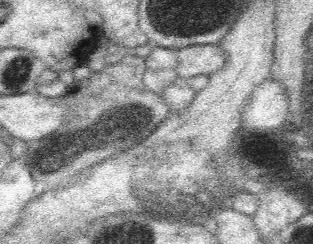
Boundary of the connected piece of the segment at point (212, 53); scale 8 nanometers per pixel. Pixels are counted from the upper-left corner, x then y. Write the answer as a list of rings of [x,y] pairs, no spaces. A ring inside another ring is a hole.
[[[194,45],[177,51],[178,63],[173,69],[177,77],[190,79],[196,75],[216,73],[224,65],[224,50],[220,45]]]

